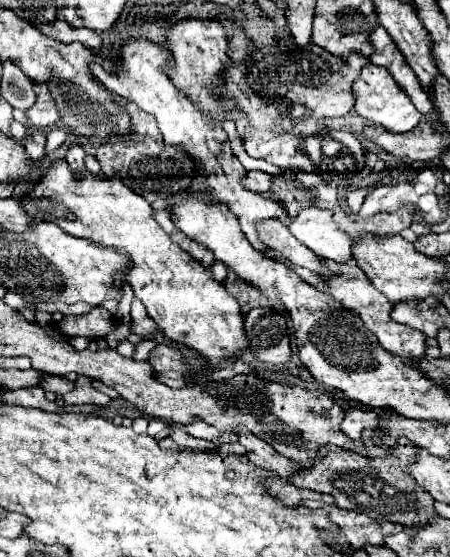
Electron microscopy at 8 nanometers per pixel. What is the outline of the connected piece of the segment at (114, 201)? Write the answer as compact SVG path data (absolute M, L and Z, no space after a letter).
M52 160L50 166L44 170L42 178L32 184L32 188L26 192L26 196L20 198L22 202L26 200L48 200L48 202L58 202L60 204L60 222L58 224L64 232L72 236L82 236L90 238L92 242L98 242L102 246L112 246L126 256L132 258L132 266L126 272L124 280L134 288L136 298L142 300L146 306L150 318L160 326L166 338L182 342L194 350L198 350L202 356L208 356L208 364L216 366L220 360L228 356L236 356L240 348L246 346L246 336L244 336L244 322L240 314L238 302L226 292L224 284L216 282L212 278L210 270L204 270L200 262L196 262L190 254L186 254L178 244L170 240L170 236L160 228L160 224L154 220L154 208L150 202L146 202L140 194L132 192L128 186L122 184L118 176L100 176L90 172L88 168L84 170L72 170L66 160Z

